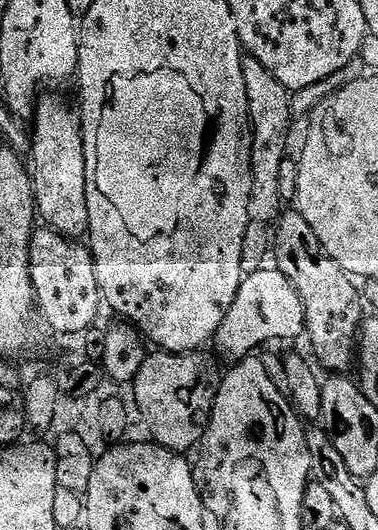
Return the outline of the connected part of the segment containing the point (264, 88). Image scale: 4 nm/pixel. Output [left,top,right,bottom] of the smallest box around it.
[242,61,290,224]

